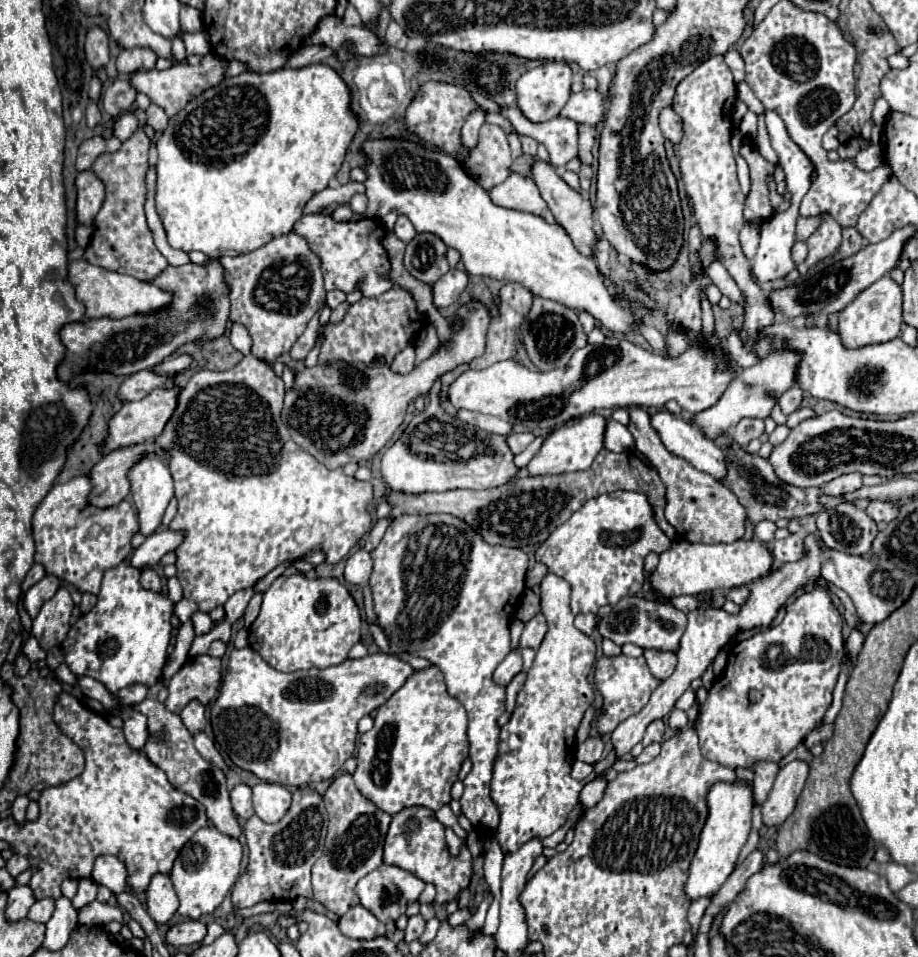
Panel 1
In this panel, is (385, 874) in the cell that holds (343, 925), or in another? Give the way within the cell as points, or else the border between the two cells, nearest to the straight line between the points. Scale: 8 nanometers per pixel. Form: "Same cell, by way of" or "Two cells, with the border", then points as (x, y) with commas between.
Two cells, with the border (360, 904), (368, 909), (378, 921), (388, 926)

